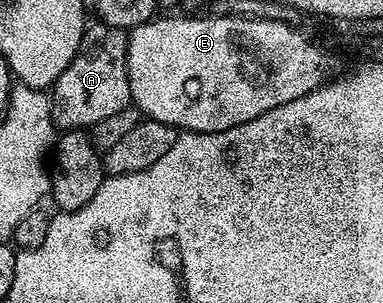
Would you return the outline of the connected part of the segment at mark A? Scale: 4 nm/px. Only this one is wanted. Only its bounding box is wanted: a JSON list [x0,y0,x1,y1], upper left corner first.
[50,20,132,130]

